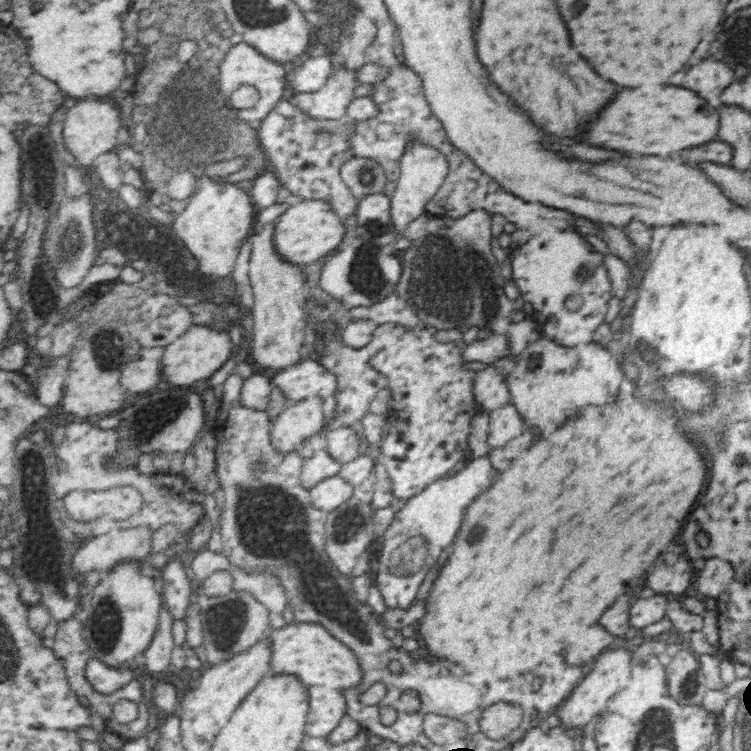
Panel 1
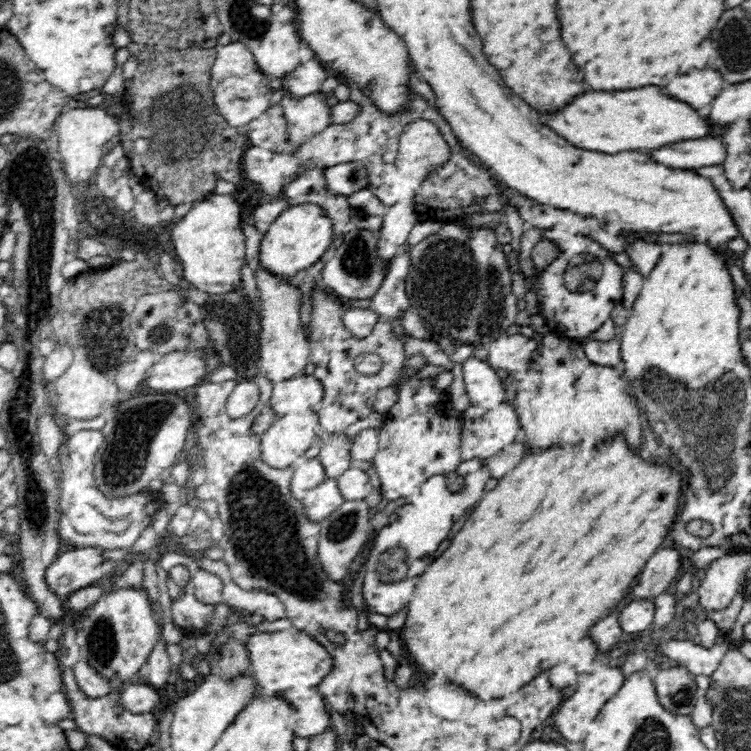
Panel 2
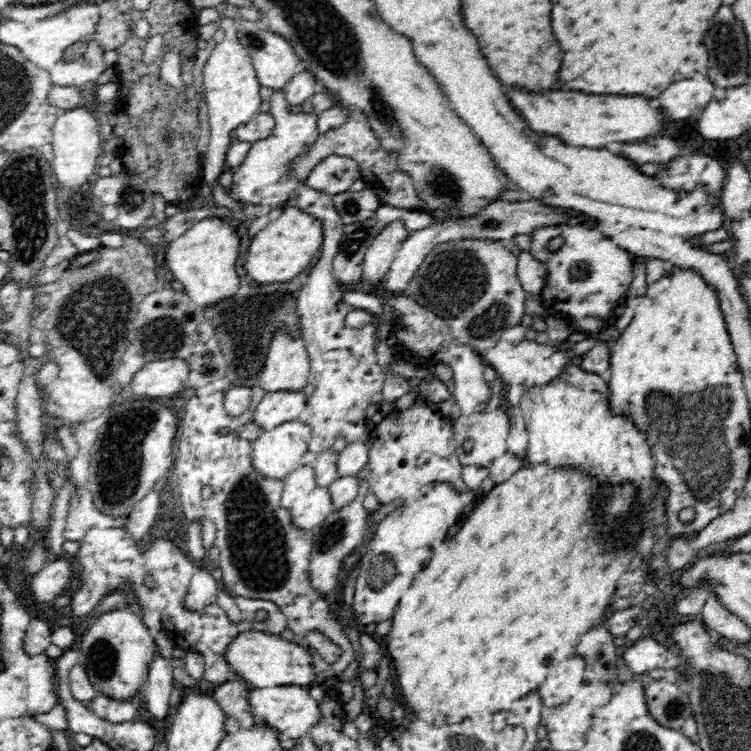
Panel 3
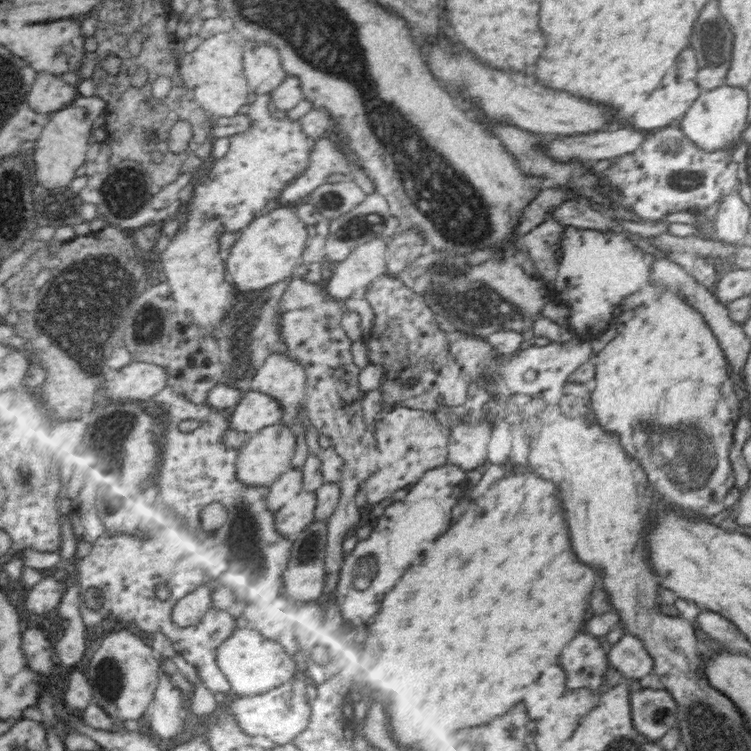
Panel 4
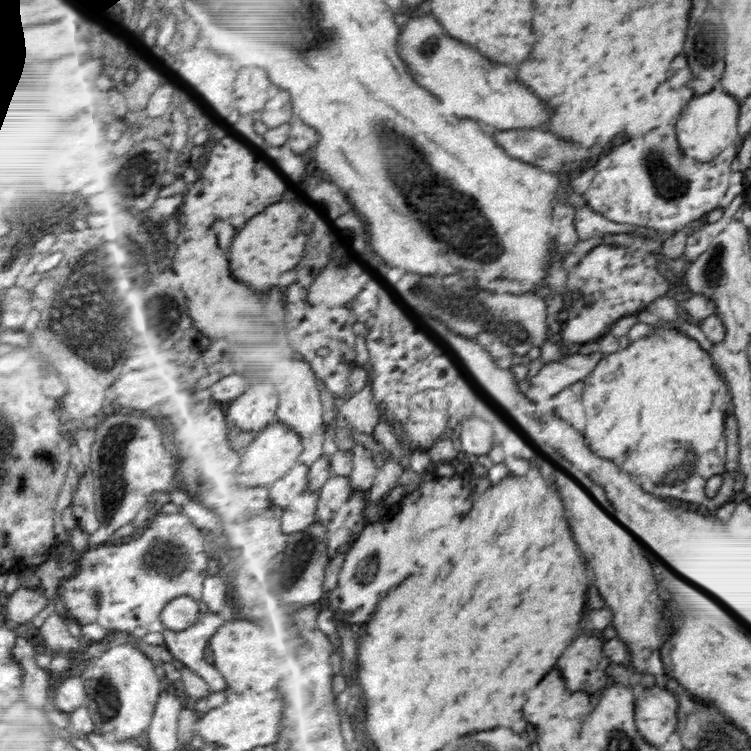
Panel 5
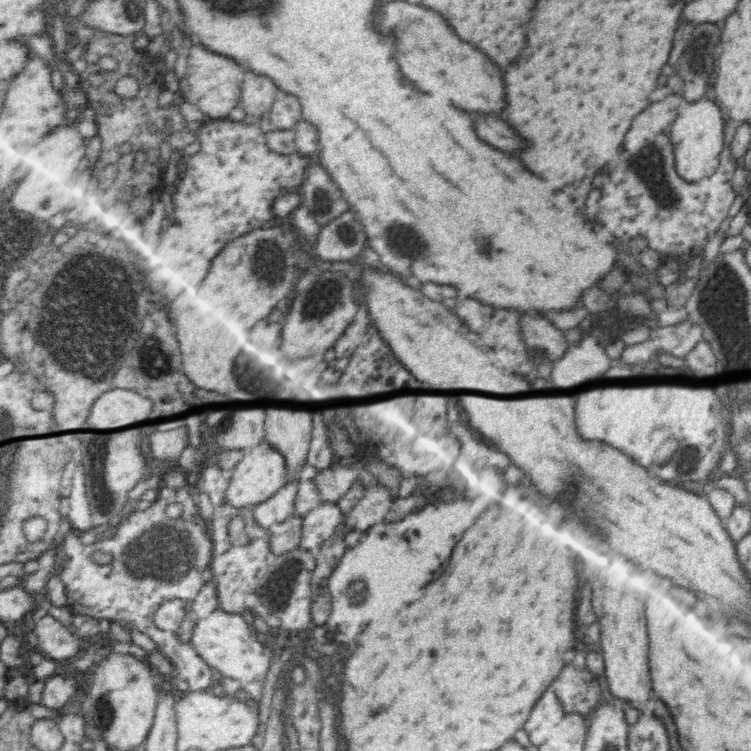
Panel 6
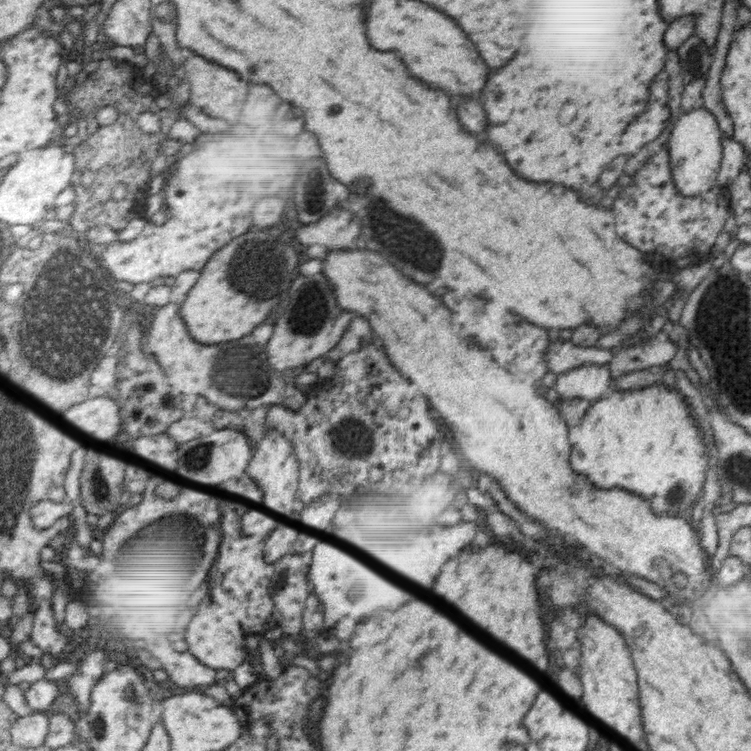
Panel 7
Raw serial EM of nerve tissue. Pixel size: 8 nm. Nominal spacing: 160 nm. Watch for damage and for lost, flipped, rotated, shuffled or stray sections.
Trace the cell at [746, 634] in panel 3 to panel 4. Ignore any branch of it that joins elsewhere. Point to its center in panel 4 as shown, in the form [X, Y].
[719, 628]

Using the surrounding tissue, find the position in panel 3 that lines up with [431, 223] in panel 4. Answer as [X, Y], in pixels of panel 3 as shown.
[437, 228]

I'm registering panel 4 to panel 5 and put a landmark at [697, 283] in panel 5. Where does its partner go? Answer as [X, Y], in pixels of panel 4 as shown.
[701, 278]

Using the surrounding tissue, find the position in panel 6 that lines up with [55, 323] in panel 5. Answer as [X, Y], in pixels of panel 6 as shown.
[49, 337]

